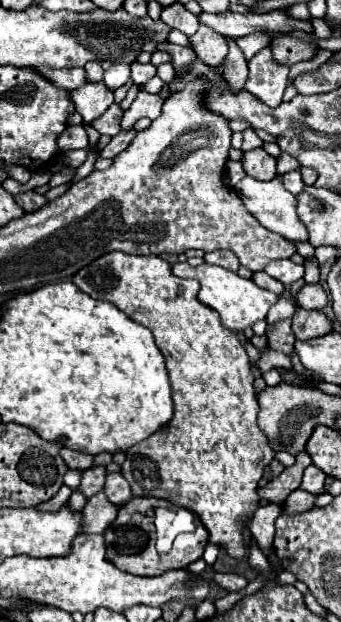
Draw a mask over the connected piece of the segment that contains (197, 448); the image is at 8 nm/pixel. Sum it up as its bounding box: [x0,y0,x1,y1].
[73,251,273,559]

